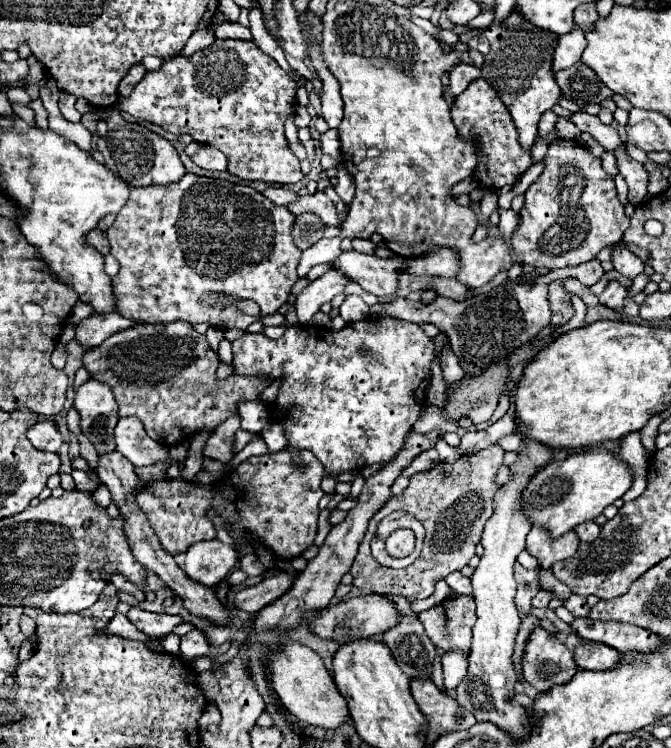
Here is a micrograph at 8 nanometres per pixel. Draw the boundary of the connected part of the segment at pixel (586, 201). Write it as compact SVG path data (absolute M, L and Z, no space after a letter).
M558 138L546 154L546 168L542 176L524 194L524 208L518 214L518 228L512 236L512 250L518 262L546 268L566 268L584 264L612 244L618 244L630 220L624 216L624 206L618 202L614 176L602 170L602 160L592 156L590 150L576 140Z

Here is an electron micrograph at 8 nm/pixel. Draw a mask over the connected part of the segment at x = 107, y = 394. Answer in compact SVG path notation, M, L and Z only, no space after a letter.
M90 378L76 390L74 408L80 414L80 428L94 444L96 452L114 452L114 426L118 422L118 404L112 396L112 390L106 384Z

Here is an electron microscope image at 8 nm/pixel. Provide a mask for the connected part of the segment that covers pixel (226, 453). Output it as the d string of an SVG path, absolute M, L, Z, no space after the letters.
M232 414L214 434L210 434L202 456L210 460L218 460L222 464L228 464L232 460L232 442L234 442L234 432L236 432L236 414Z

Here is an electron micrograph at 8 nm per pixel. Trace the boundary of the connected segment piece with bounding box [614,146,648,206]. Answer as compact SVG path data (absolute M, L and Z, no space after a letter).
M620 146L614 152L614 156L616 156L616 168L628 184L628 202L632 206L642 204L644 196L646 196L646 182L648 182L648 174L646 174L644 166L640 162L636 162L634 158L630 158L626 154L624 146Z

